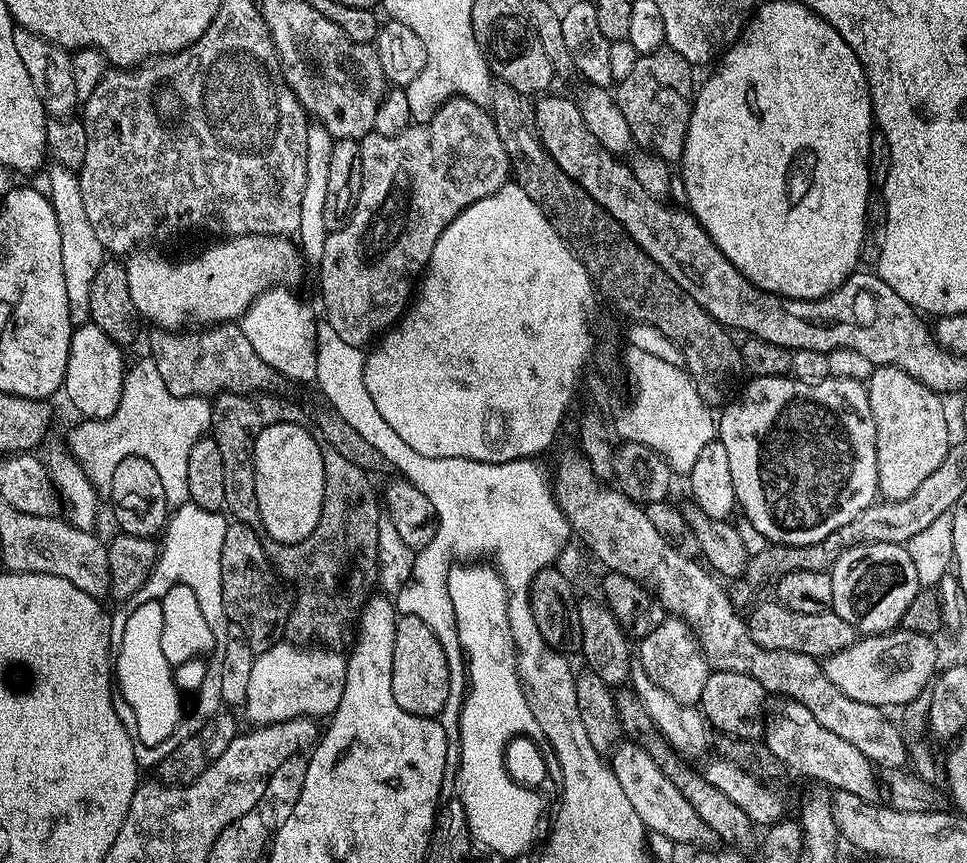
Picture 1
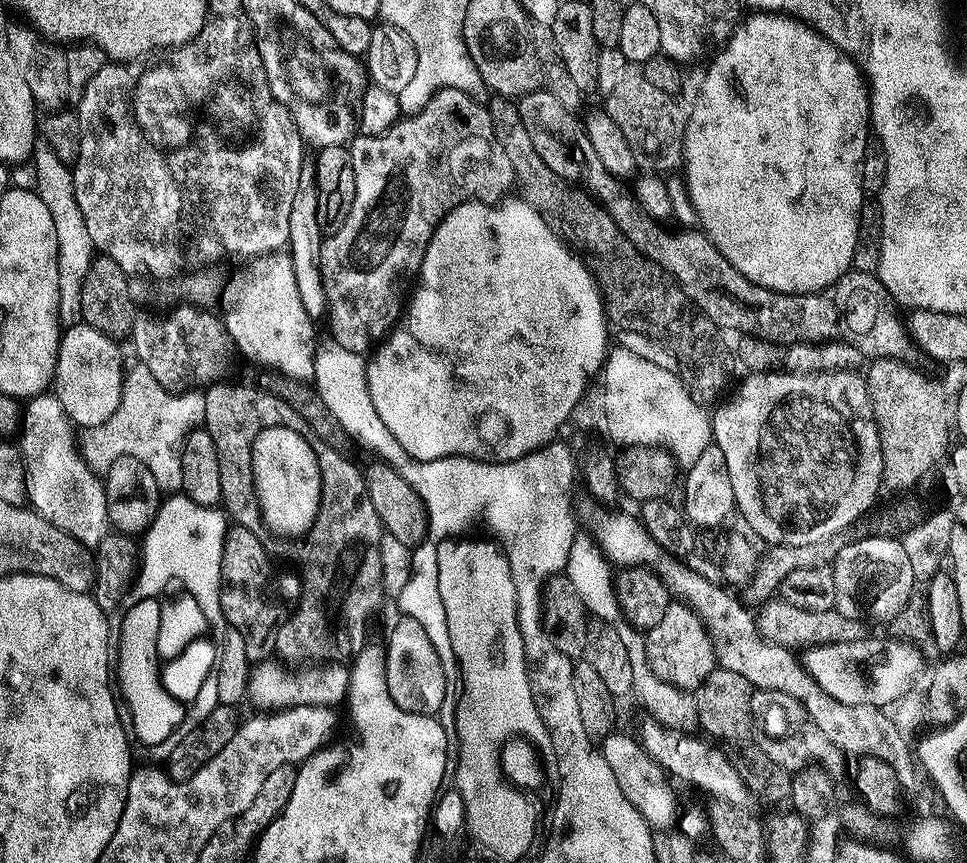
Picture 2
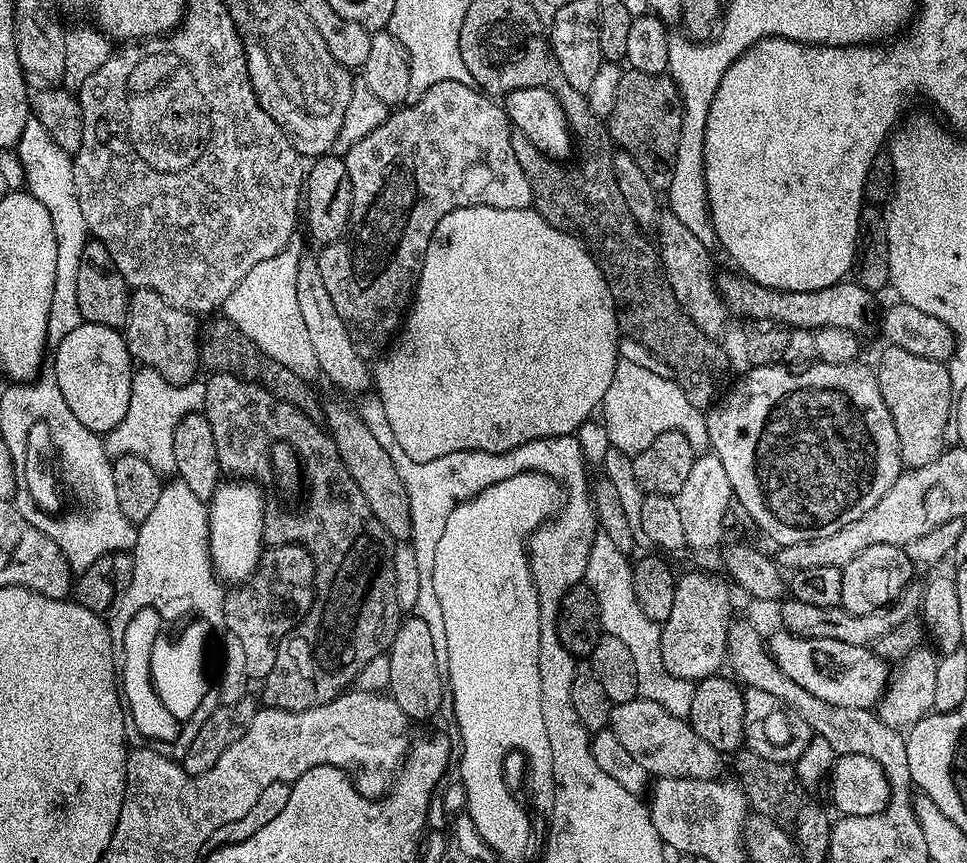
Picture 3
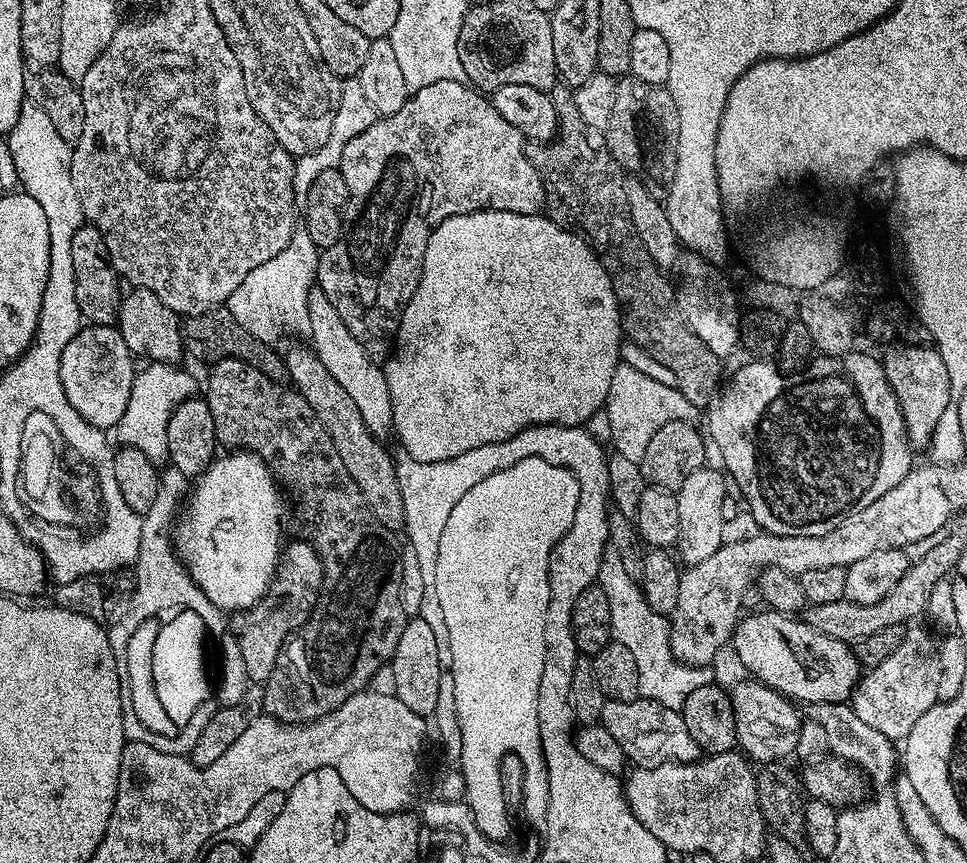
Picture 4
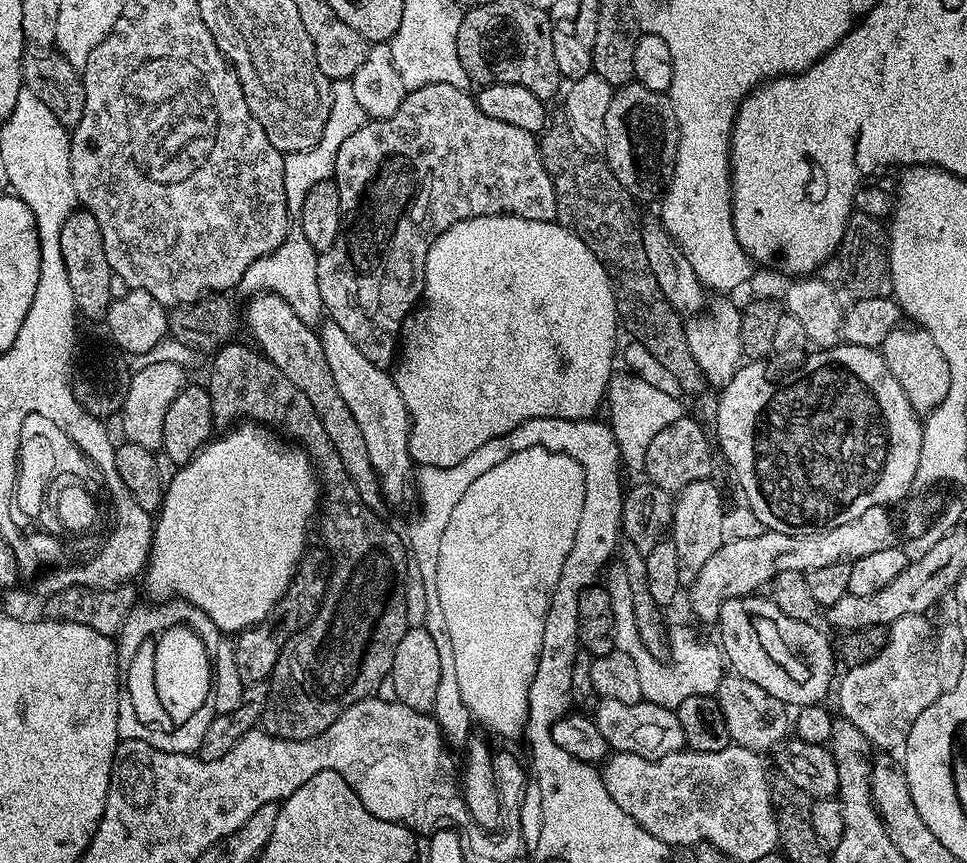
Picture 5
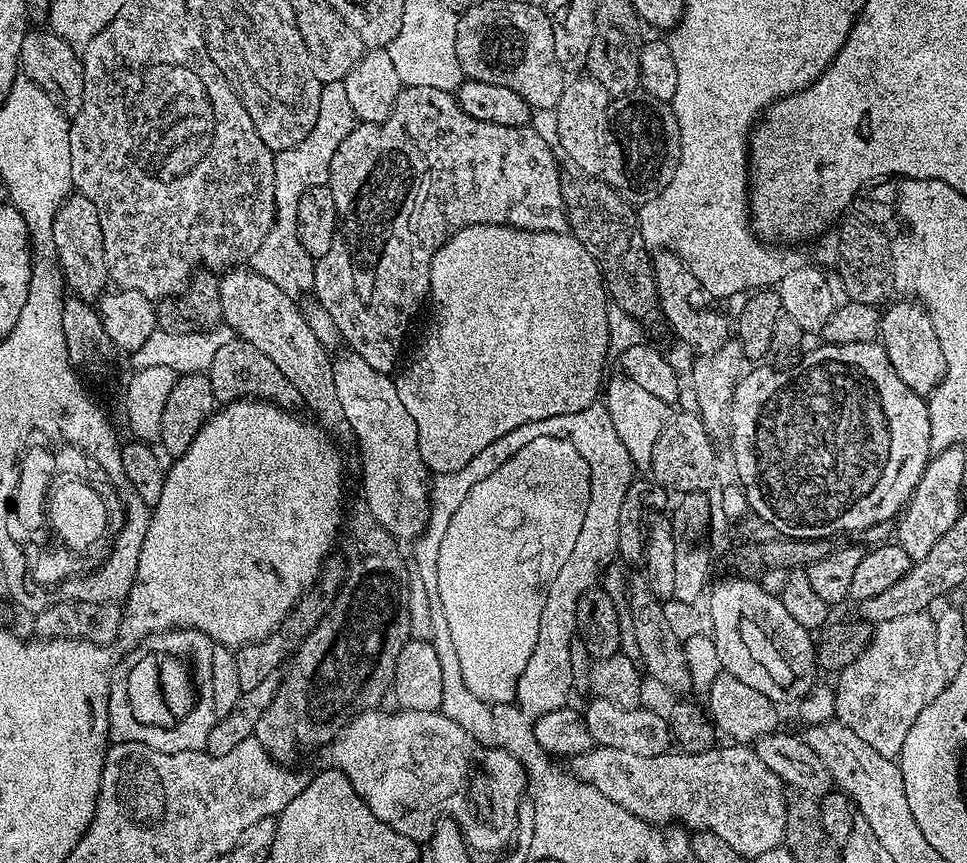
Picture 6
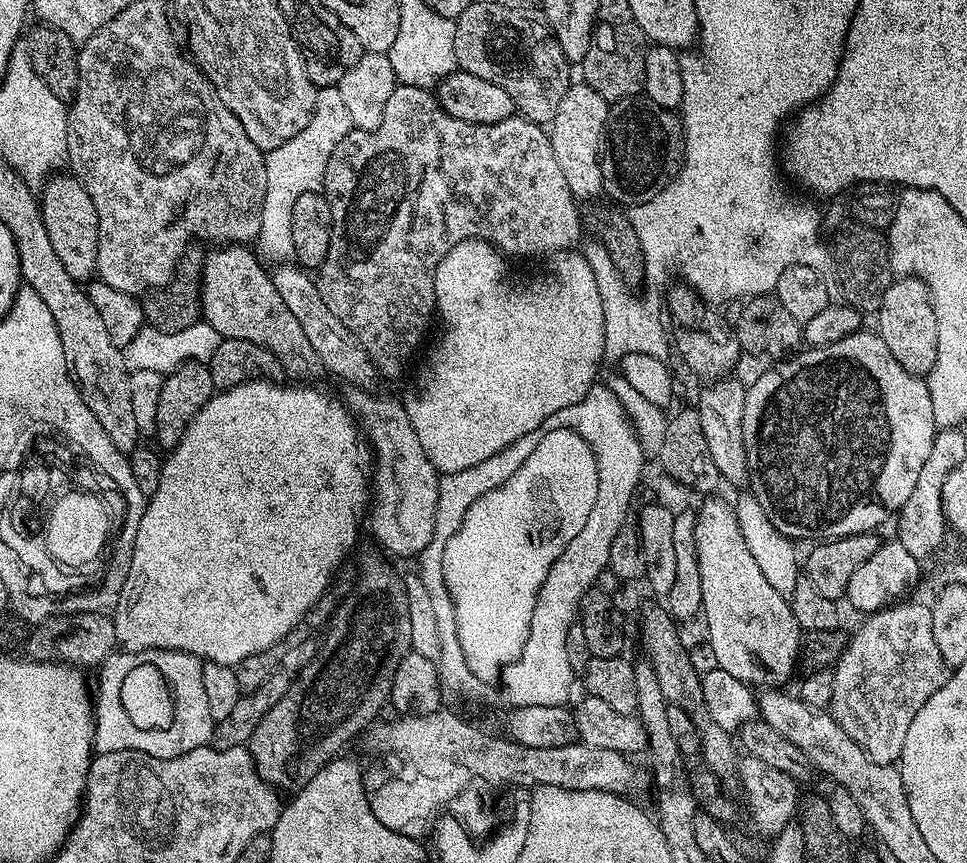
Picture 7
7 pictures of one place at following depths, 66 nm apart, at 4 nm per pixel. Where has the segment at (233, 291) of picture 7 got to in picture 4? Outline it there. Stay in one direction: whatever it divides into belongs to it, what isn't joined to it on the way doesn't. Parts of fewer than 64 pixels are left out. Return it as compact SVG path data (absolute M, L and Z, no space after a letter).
M311 347L292 348L283 353L282 359L288 368L291 385L302 394L302 398L306 398L306 402L310 402L310 410L314 410L318 422L326 426L326 434L330 434L330 442L334 442L350 478L354 478L358 490L362 490L364 505L370 514L374 514L389 532L403 533L406 510L402 506L402 490L398 486L393 453L388 453L366 422L362 422L362 414L358 406L354 406L350 394L338 386L337 380L331 376L330 370L326 370L326 366L322 366Z

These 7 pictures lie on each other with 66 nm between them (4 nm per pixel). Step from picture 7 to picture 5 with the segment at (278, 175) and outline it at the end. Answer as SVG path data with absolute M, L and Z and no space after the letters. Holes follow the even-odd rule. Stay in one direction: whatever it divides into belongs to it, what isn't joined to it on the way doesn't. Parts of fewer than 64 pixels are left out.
M351 79L332 81L332 113L322 130L322 138L310 150L301 152L290 152L284 158L284 185L286 186L286 202L289 213L299 213L302 206L302 198L306 198L306 193L318 182L333 179L336 170L336 159L338 150L342 150L342 142L354 134L366 122L366 117L362 106L356 104L354 98L354 86ZM299 230L289 231L287 238L269 256L258 258L258 262L242 274L238 288L247 294L273 292L288 303L302 322L313 326L319 325L325 315L322 294L318 290L318 253Z

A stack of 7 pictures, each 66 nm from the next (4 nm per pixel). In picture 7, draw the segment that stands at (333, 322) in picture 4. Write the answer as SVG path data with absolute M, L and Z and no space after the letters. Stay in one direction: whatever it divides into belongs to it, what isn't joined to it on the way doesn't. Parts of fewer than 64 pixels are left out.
M364 386L348 389L348 410L362 429L371 459L372 456L376 459L376 465L370 468L372 532L386 551L396 556L419 557L434 534L441 473L426 458L426 450L422 450L422 442L414 434L408 412L397 397L395 400L392 396L375 396Z

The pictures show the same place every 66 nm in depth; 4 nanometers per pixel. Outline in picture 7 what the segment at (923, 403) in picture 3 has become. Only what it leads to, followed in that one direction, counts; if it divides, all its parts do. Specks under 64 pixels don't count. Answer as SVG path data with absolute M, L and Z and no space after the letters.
M913 276L893 279L875 316L875 331L882 338L882 342L886 342L890 354L898 358L902 370L921 378L926 377L936 364L939 346L938 322L935 320L932 295L926 282Z

